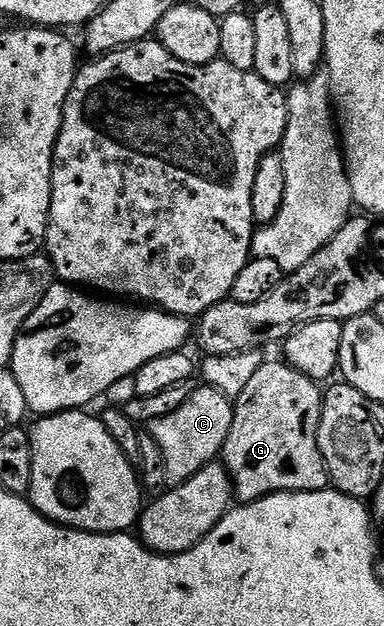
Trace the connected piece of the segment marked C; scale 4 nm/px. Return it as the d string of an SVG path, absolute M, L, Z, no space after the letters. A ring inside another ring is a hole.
M199 386L173 414L151 421L149 431L157 446L161 446L168 485L184 484L197 474L197 470L212 463L222 453L225 438L229 438L229 426L233 426L234 413L235 405L231 398L215 388Z

